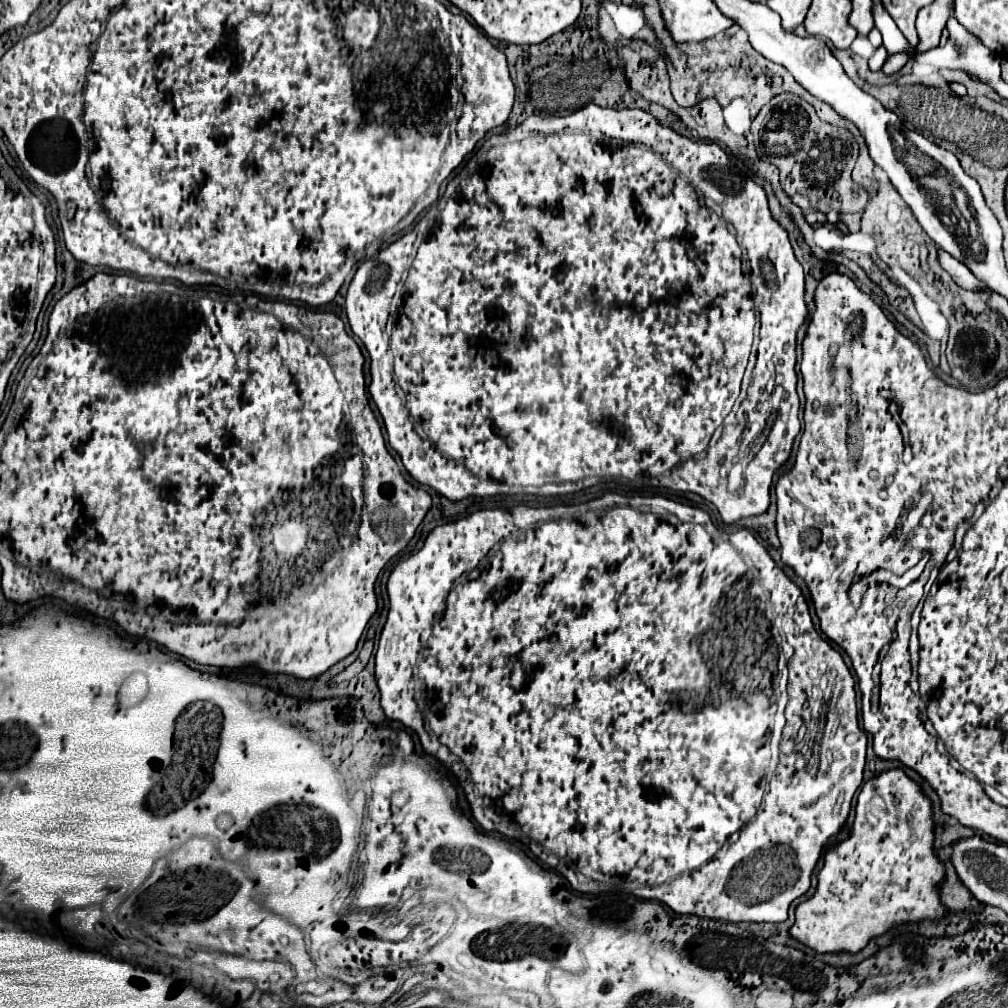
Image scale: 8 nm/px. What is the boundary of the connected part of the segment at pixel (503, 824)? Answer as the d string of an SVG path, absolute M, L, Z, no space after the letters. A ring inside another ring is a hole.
M609 493L609 495L605 495L605 497L599 497L599 498L593 498L593 499L591 499L591 500L590 500L590 501L588 501L588 502L586 502L586 503L585 503L585 505L569 505L569 507L565 507L565 504L558 504L558 505L552 505L552 506L539 506L539 507L537 507L537 509L535 509L535 507L530 507L530 506L527 506L527 505L517 505L517 507L511 507L511 509L485 509L485 511L475 511L475 513L471 513L471 515L467 515L467 517L463 517L463 519L457 519L457 521L453 521L453 523L445 523L445 525L439 525L439 527L435 527L435 529L433 529L433 531L431 531L431 533L429 533L429 535L427 535L427 539L425 539L425 545L423 545L423 547L421 547L421 551L419 551L419 553L415 553L415 555L411 555L411 557L409 557L409 559L405 559L405 561L401 561L401 563L399 563L399 565L397 565L397 567L395 567L395 569L393 569L393 571L391 571L391 575L389 575L389 581L387 581L387 595L389 595L389 613L387 613L387 621L385 621L385 627L383 627L383 631L381 631L381 637L379 637L379 649L377 649L377 655L375 655L375 681L377 681L377 687L379 687L379 693L381 693L381 709L383 709L383 711L385 711L385 715L387 715L387 719L393 719L393 721L399 721L399 723L403 723L403 725L405 725L405 727L409 727L409 729L413 729L413 731L415 731L415 733L417 733L417 735L419 735L419 741L421 741L421 745L423 745L423 747L425 747L425 751L427 751L427 753L433 753L433 757L437 757L437 759L439 759L439 761L441 761L441 763L443 763L443 765L445 765L445 767L447 767L447 769L449 769L449 771L451 771L451 773L453 773L453 775L455 775L455 779L457 779L457 783L459 783L459 785L461 785L461 789L463 789L463 793L465 793L465 789L469 789L469 787L471 787L471 781L473 781L473 783L475 783L475 789L477 789L477 793L479 793L479 799L481 799L481 803L483 803L483 805L479 805L479 807L473 807L473 793L465 793L465 799L467 799L467 801L469 801L469 807L471 807L471 813L473 813L473 817L475 817L475 821L477 821L477 823L479 823L479 825L481 825L481 829L483 829L483 831L497 831L497 833L501 833L501 835L505 835L505 837L509 837L509 839L515 839L515 841L521 841L521 843L525 843L525 845L529 845L529 837L531 837L531 853L533 853L533 855L535 855L535 857L537 857L537 859L539 859L539 861L543 861L543 863L545 863L545 865L549 865L549 867L553 867L553 869L559 869L559 873L561 873L561 875L563 875L563 877L565 877L565 879L567 879L567 881L569 881L569 883L571 883L571 887L573 887L573 889L575 889L575 891L583 891L583 893L587 893L587 891L589 891L589 887L597 887L597 889L601 889L601 891L607 891L607 889L613 889L613 887L619 887L619 885L625 885L625 883L639 883L639 885L643 885L643 887L645 887L645 889L644 889L644 890L643 890L643 891L640 891L640 890L639 890L639 891L635 891L635 895L637 895L637 897L641 897L641 899L657 899L657 901L661 901L661 903L665 903L665 905L667 905L667 907L671 907L671 909L673 909L673 911L675 911L675 913L681 913L681 915L699 915L699 917L709 917L709 919L719 919L719 921L731 921L731 923L739 923L739 921L749 921L749 923L761 923L761 921L769 921L769 923L779 923L779 921L785 921L785 919L787 919L787 909L789 909L789 905L791 905L791 903L793 903L793 901L795 901L795 899L797 899L797 897L801 897L801 895L803 895L803 893L807 893L807 889L809 889L809 887L811 887L811 873L813 873L813 867L815 867L815 863L817 863L817 859L819 859L819 855L821 855L821 851L823 851L823 847L825 847L825 843L827 843L827 841L829 841L829 839L831 839L831 835L835 835L835 833L837 833L837 831L839 831L839 829L841 829L841 827L843 827L843 823L845 823L845 819L847 819L847 815L849 815L849 807L851 807L851 799L853 799L853 795L855 795L855 791L857 791L857 789L859 789L859 785L861 785L861 781L863 781L863 767L865 767L865 749L867 749L867 735L865 735L865 731L863 731L863 729L861 729L861 727L859 727L859 721L857 721L857 701L855 701L855 691L853 691L853 677L851 677L851 673L849 673L849 669L847 669L847 665L845 665L845 663L843 663L843 659L841 659L841 655L839 655L839 653L837 653L837 651L835 651L835 649L833 649L833 647L831 647L831 645L829 645L829 643L827 643L827 641L825 641L825 639L821 639L821 637L819 637L819 635L817 635L817 631L815 631L815 629L813 629L813 623L811 623L811 615L809 615L809 605L807 605L807 601L805 601L805 597L803 597L803 593L801 593L801 589L799 589L799 587L797 587L797 585L795 585L795 583L793 583L793 581L791 581L791 579L789 579L789 577L787 577L787 575L785 575L785 573L783 573L783 569L781 569L781 567L777 567L777 565L775 565L775 561L773 561L773 559L771 559L771 555L769 555L769 553L767 553L767 549L765 549L765 547L763 547L763 545L761 545L761 543L759 543L759 541L757 541L757 539L755 539L755 537L753 537L753 535L751 535L751 533L749 533L749 531L747 531L747 529L741 529L741 531L737 531L737 533L729 533L729 535L727 535L727 533L723 533L723 531L722 531L722 530L721 530L721 531L720 531L720 529L719 529L719 528L718 528L718 527L717 527L717 526L716 526L716 525L715 525L715 524L714 524L714 523L713 523L713 522L712 522L712 520L711 520L711 518L710 518L710 516L709 516L709 514L708 514L708 513L707 513L707 512L706 512L706 511L704 511L704 510L702 510L702 509L700 509L700 508L698 508L698 507L694 507L694 506L690 506L690 505L687 505L687 504L680 504L680 503L678 503L678 502L675 502L675 501L672 501L672 500L668 500L668 499L665 499L665 498L663 498L663 497L660 497L660 496L654 496L654 497L653 497L653 503L652 503L652 505L651 505L651 506L650 506L650 511L649 511L649 509L639 509L639 507L637 507L637 505L631 505L631 503L619 503L619 501L617 501L617 497L615 497L615 495L611 495L611 493ZM773 607L775 607L775 609L777 609L777 615L779 615L779 617L781 617L781 621L783 621L783 631L785 631L785 637L787 637L787 641L789 641L789 645L793 645L793 647L795 647L795 655L793 655L793 656L792 656L792 657L791 657L791 658L790 658L790 660L789 660L789 662L788 662L788 671L789 671L789 675L788 675L788 689L787 689L787 690L788 690L788 696L789 696L789 701L788 701L788 704L787 704L787 707L786 707L786 709L785 709L785 718L786 718L786 724L785 724L785 727L784 727L784 729L783 729L783 730L780 730L780 729L778 729L778 728L777 728L777 725L776 725L776 722L775 722L775 727L773 727L773 733L771 733L771 723L773 723L773 721L775 721L775 716L776 716L776 713L777 713L777 710L778 710L778 699L777 699L777 697L778 697L778 692L779 692L779 693L781 693L781 692L780 692L780 690L777 690L777 689L779 689L779 669L777 669L777 663L779 663L779 653L781 653L781 647L779 647L779 641L781 641L781 639L783 639L783 633L781 633L781 621L777 621L777 615L775 615L775 611L773 611ZM425 625L427 625L427 629L429 629L429 635L427 635L427 639L425 639L425 641L421 641L421 649L419 649L419 657L423 657L423 659L421 659L421 661L419 661L419 667L417 667L417 665L415 665L415 663L417 663L417 633L421 633L421 629L423 629L423 627L425 627ZM429 637L431 637L431 649L429 649L429 647L425 647L425 643L427 643L427 641L429 641ZM413 679L415 679L415 683L419 683L419 703L417 703L417 701L415 701L415 693L417 693L417 689L415 689L415 687L417 687L417 685L415 685L415 683L413 683ZM804 705L809 705L809 707L805 707L805 709L809 709L809 711L807 711L807 713L809 713L809 715L807 715L807 719L805 719L805 717L802 717L802 711L803 711L803 710L804 710ZM741 717L745 717L745 721L749 721L749 725L745 725L745 737L741 737ZM425 723L427 723L427 725L429 725L429 729L431 729L431 731L433 731L433 733L435 733L435 735L437 735L437 737L429 737L429 733L425 733ZM800 727L801 727L801 729L805 729L805 745L793 745L793 741L795 741L795 739L796 739L796 737L797 737L797 735L803 735L803 733L798 733L798 731L799 731L799 729L800 729ZM784 743L785 743L785 745L789 745L789 747L793 747L793 751L784 751L784 750L781 750L781 748L780 748L780 744L782 744L782 745L784 745ZM776 751L777 751L777 752L779 752L779 762L778 762L778 764L777 764L777 769L775 769L775 773L773 773L773 781L772 781L772 779L771 779L771 780L770 780L770 781L769 781L769 782L767 782L767 781L766 781L766 780L765 780L765 776L766 776L766 775L768 775L768 771L769 771L769 765L771 765L771 760L772 760L772 758L771 758L771 757L772 757L772 756L773 756L773 754L774 754L774 753L775 753L775 752L776 752Z

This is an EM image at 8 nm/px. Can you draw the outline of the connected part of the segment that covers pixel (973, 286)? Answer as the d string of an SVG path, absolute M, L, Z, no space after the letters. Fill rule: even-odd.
M937 251L937 259L939 259L939 265L953 277L953 281L965 289L971 289L971 291L987 291L985 285L967 269L967 265L963 265L961 261L953 259L949 253L945 251Z

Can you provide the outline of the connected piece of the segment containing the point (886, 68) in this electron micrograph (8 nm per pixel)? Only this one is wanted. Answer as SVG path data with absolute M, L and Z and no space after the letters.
M903 51L903 53L889 53L887 55L887 61L885 61L885 65L883 65L883 73L897 73L905 63L907 63L907 59L909 59L909 55Z

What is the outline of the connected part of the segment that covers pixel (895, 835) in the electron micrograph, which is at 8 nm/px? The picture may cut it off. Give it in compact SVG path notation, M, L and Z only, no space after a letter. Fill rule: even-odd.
M893 767L881 771L877 777L869 779L857 801L857 815L851 825L851 833L845 841L829 843L825 847L825 863L817 873L817 889L813 897L799 903L795 909L795 923L789 929L789 935L799 943L815 949L817 953L859 953L863 951L871 939L885 935L887 931L907 925L919 923L923 919L941 921L951 911L941 901L941 883L945 881L945 863L935 853L935 821L933 821L933 801L923 793L923 787L905 775L903 769ZM881 795L885 801L885 819L877 825L869 825L863 809L865 803L873 797Z

